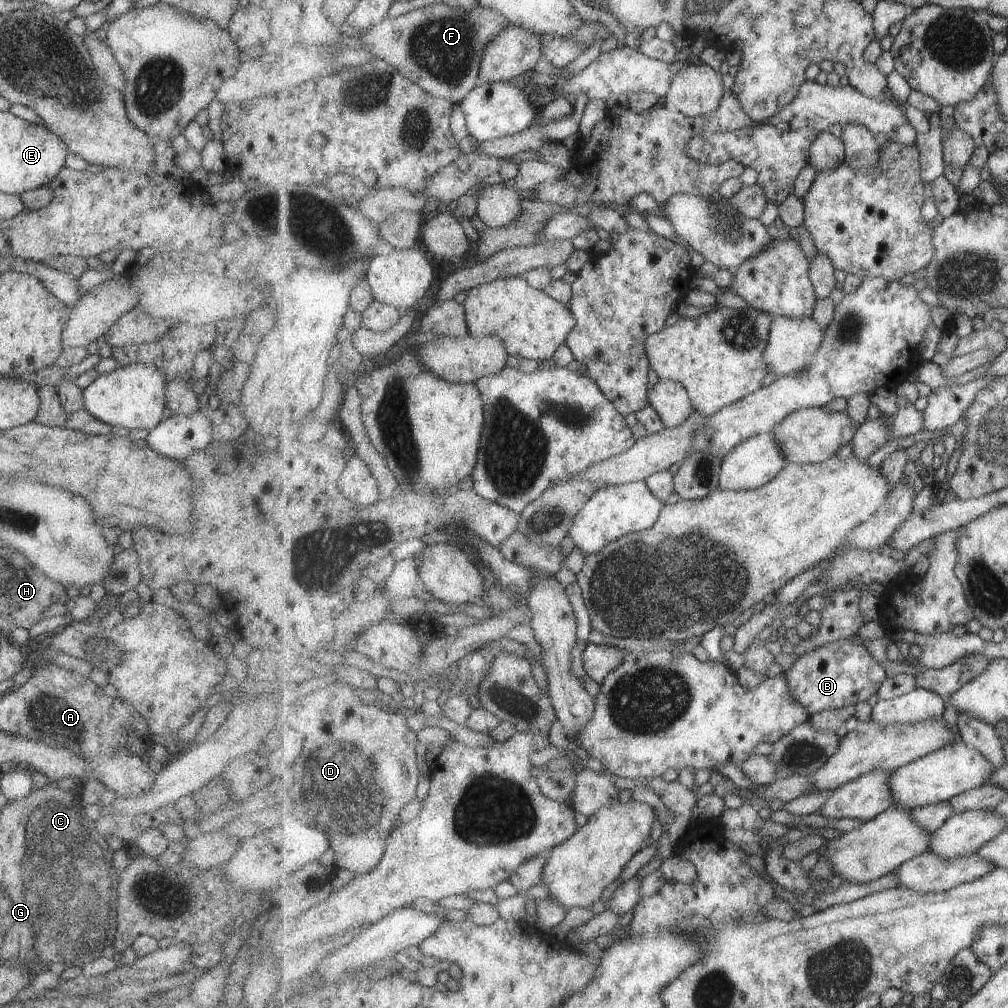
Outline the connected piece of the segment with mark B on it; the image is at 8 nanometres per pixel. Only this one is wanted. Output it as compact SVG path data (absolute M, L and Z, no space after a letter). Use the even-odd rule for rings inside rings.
M858 636L844 638L819 647L816 651L809 651L795 660L793 665L785 671L792 699L806 706L809 716L815 712L827 709L840 709L849 705L859 704L869 700L873 694L878 694L881 684L887 678L871 652L858 644Z

